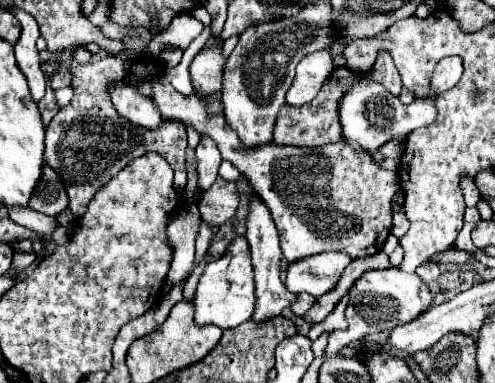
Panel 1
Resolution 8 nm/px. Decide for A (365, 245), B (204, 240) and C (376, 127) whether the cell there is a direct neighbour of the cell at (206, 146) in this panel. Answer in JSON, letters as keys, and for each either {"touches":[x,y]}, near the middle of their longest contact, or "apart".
{"A":{"touches":[215,144]},"B":"apart","C":"apart"}

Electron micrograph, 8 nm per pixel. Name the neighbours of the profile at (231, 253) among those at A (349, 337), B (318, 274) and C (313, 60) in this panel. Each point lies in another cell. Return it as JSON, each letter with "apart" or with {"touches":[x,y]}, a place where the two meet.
{"A":"apart","B":"apart","C":"apart"}

